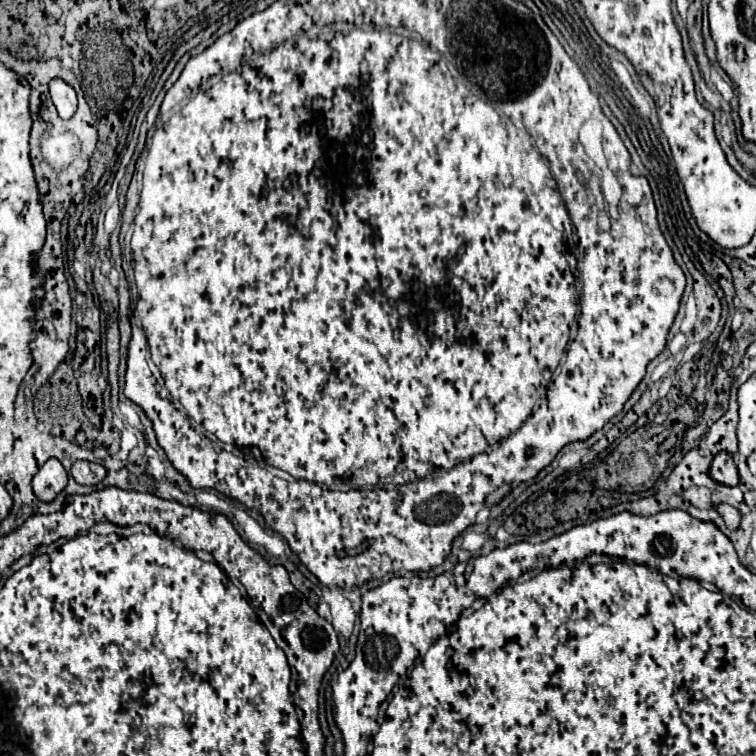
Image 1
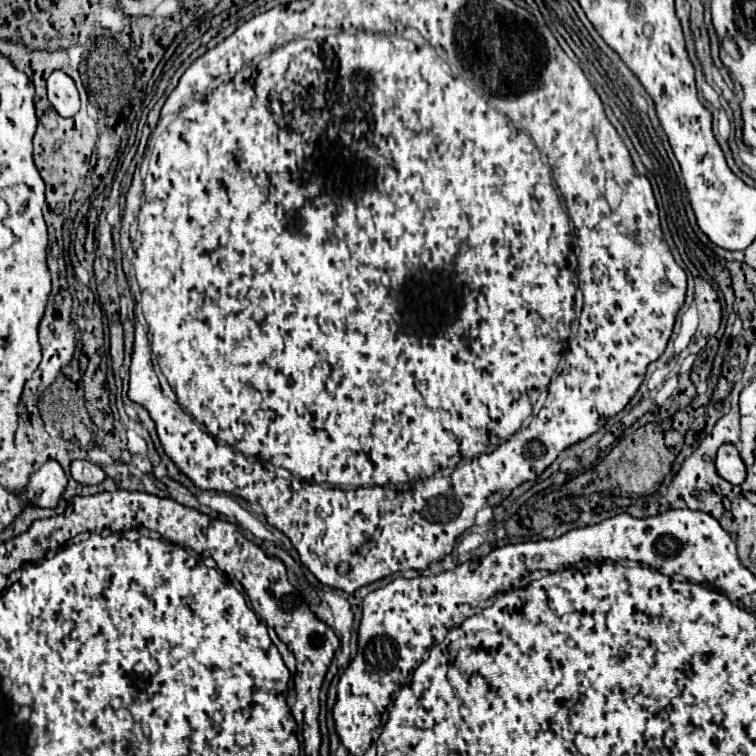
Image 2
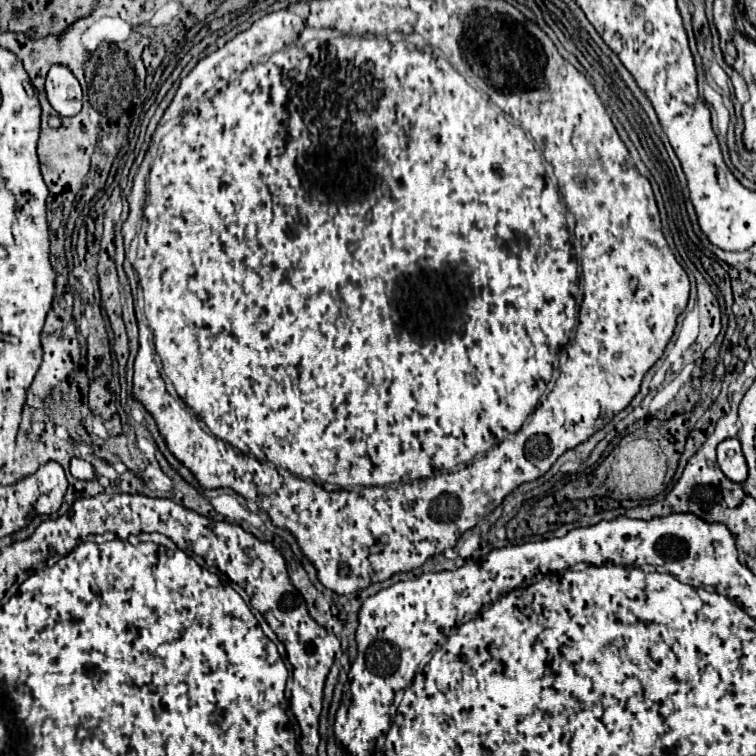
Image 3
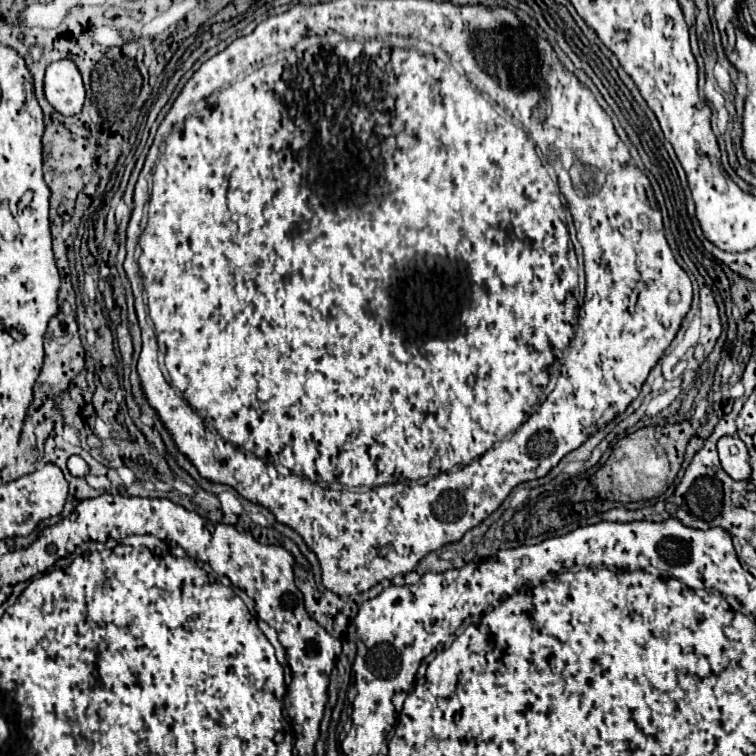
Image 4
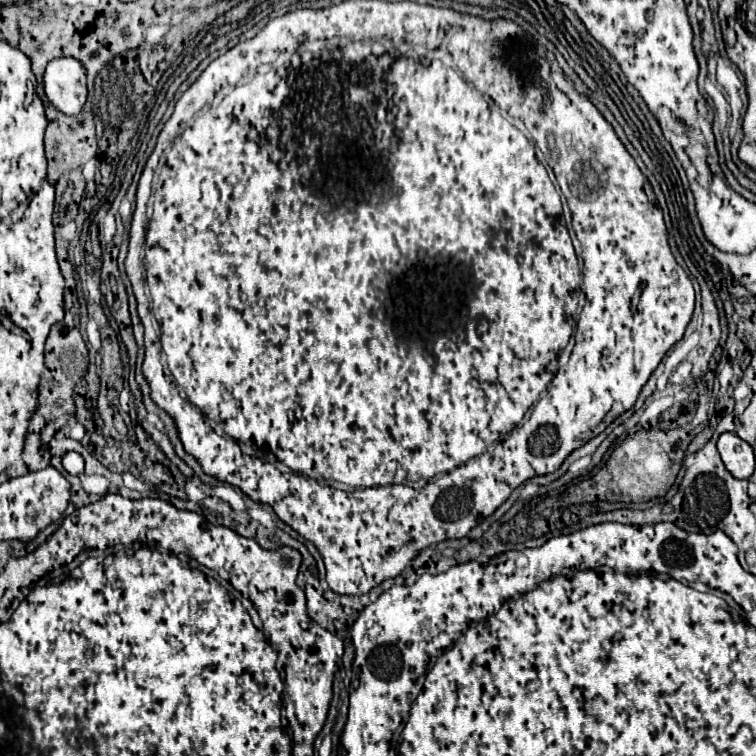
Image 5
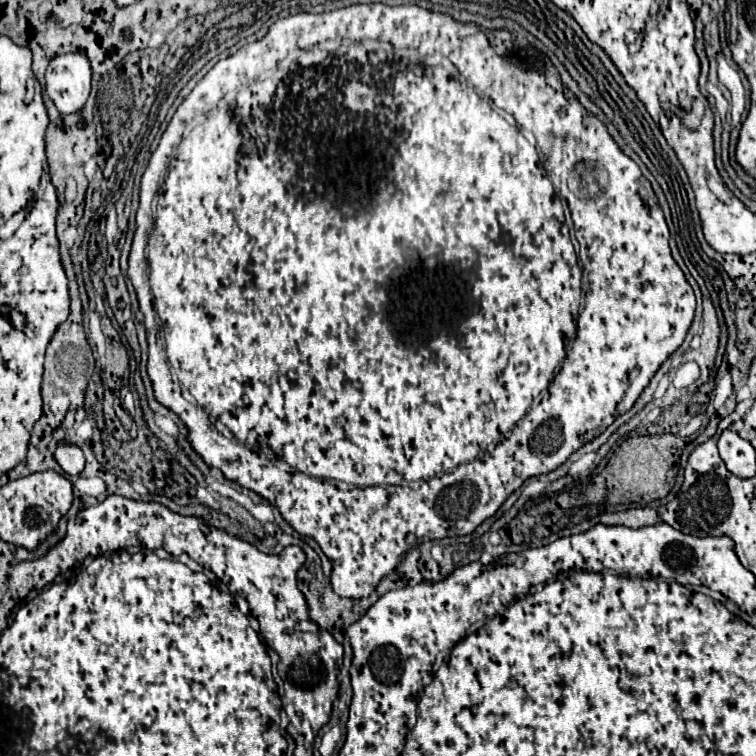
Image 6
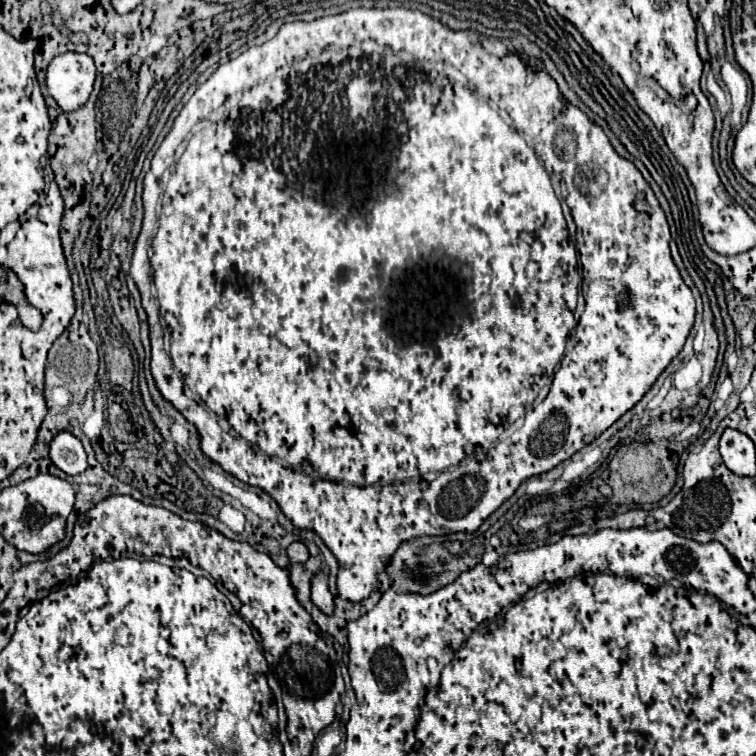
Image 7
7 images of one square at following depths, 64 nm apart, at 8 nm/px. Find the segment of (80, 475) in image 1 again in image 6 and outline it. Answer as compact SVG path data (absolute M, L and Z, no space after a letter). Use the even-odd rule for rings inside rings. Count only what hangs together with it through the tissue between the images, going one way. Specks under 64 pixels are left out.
M60 440L58 446L56 446L56 452L54 452L54 458L56 462L60 464L60 468L70 474L70 476L78 476L82 470L84 470L84 454L78 446L70 444L68 440Z

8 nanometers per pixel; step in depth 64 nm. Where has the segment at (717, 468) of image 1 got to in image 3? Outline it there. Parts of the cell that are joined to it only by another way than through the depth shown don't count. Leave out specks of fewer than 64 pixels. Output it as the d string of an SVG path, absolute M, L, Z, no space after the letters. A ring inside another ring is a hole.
M728 438L718 444L718 466L732 482L744 482L748 478L748 464L738 438Z

